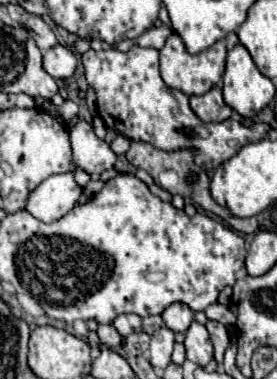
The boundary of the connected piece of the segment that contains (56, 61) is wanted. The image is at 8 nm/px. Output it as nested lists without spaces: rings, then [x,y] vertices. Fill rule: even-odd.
[[[56,44],[54,48],[50,48],[44,54],[44,70],[52,78],[58,78],[58,80],[70,78],[76,70],[76,64],[78,64],[78,60],[72,54],[72,50],[66,46],[60,46],[60,44]]]

